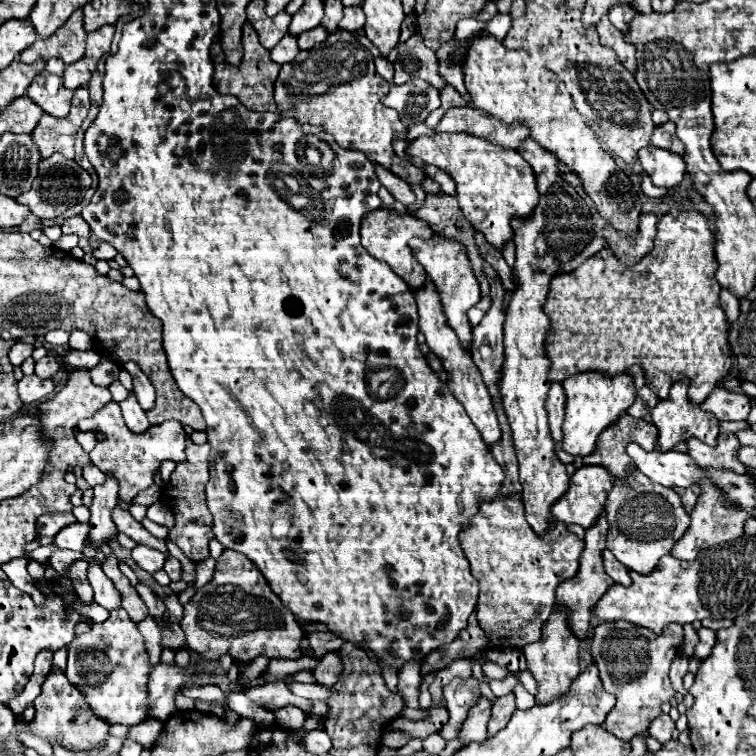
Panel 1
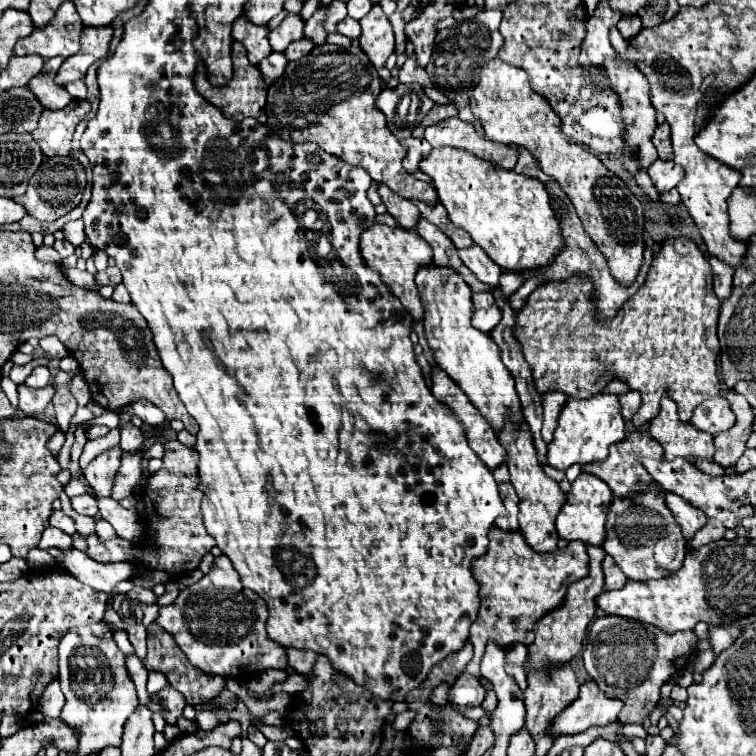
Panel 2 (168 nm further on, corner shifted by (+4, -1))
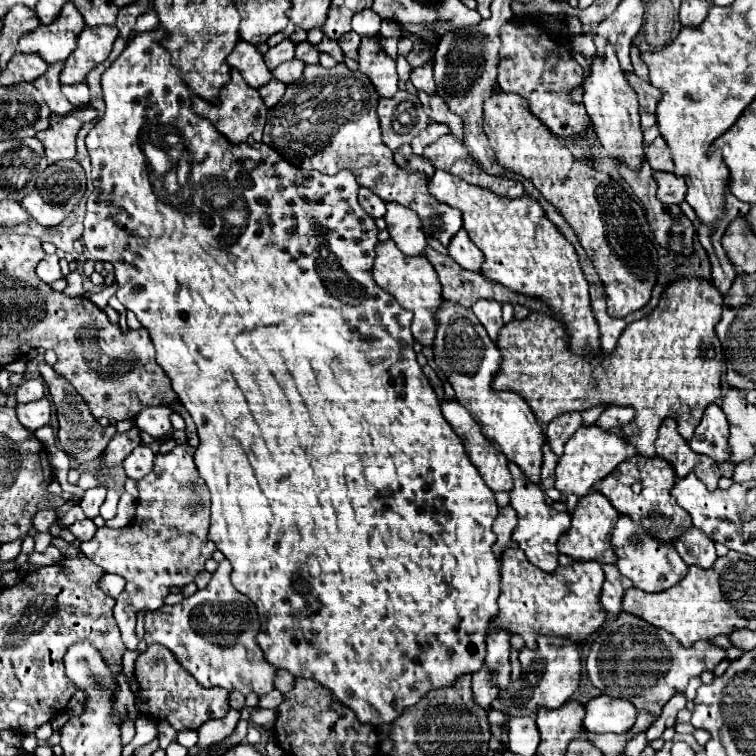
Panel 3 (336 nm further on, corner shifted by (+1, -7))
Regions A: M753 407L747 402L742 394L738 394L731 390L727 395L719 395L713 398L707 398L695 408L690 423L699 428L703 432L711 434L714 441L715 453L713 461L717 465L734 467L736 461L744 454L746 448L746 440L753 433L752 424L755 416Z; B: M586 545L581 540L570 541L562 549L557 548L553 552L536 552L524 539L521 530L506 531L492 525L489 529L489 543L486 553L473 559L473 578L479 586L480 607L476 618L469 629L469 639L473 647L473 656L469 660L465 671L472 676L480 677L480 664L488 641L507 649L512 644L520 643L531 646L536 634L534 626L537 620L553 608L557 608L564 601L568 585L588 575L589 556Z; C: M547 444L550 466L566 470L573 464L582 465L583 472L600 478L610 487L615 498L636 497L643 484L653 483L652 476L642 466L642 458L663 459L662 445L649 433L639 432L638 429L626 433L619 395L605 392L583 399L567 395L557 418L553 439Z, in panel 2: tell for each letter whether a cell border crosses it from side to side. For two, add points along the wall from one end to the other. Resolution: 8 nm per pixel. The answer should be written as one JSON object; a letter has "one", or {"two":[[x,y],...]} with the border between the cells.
{"A":{"two":[[725,396],[735,415],[735,421],[728,429],[720,431],[713,437]]},"B":"one","C":{"two":[[627,434],[622,441],[617,441],[609,447],[607,456],[602,460],[582,465]]}}

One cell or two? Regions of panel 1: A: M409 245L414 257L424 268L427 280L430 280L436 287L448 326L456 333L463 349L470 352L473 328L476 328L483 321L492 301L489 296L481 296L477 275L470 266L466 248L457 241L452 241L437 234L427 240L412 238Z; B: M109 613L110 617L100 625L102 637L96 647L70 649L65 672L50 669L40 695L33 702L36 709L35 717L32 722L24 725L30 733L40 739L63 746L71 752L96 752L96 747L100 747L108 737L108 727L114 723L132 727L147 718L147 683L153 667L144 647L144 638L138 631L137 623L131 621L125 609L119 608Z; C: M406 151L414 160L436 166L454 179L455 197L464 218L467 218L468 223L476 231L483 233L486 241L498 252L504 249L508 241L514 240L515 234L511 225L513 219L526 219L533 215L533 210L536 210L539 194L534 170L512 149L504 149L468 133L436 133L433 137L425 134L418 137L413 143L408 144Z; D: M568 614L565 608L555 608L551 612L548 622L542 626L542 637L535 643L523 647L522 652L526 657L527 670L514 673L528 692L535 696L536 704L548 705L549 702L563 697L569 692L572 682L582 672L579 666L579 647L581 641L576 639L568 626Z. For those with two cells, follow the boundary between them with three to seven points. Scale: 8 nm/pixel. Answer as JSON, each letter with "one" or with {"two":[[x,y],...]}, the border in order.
{"A":{"two":[[481,296],[466,312],[467,319],[473,327]]},"B":{"two":[[65,672],[66,678],[82,694],[91,711],[111,724]]},"C":"one","D":{"two":[[526,670],[535,680],[537,686],[535,696]]}}

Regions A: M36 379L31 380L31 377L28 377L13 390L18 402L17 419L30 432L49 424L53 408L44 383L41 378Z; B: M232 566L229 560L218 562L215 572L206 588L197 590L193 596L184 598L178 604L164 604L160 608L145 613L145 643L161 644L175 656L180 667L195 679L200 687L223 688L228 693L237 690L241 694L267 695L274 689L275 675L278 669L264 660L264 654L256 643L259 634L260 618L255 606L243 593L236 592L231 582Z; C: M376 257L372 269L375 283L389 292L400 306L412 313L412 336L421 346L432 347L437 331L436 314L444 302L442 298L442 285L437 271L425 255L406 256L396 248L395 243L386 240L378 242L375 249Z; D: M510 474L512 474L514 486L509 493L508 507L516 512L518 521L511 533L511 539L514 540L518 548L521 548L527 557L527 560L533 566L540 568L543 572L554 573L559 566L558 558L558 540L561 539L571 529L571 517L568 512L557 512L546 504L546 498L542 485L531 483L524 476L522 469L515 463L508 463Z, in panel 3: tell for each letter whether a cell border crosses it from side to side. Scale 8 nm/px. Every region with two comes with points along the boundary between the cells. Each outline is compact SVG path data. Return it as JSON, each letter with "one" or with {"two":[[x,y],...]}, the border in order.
{"A":{"two":[[46,396],[27,403],[18,404]]},"B":"one","C":"one","D":"one"}

